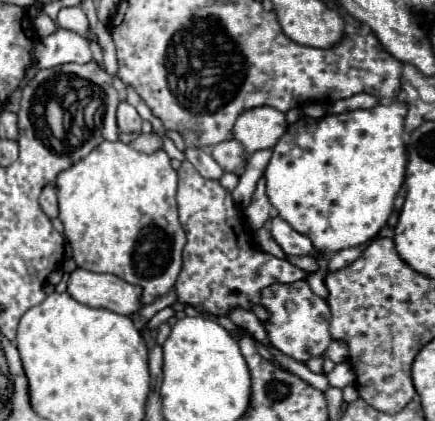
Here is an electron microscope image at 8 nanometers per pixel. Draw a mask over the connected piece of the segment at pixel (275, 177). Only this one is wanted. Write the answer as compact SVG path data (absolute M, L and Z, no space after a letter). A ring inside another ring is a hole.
M399 100L379 104L371 110L353 110L327 114L323 118L299 118L287 128L287 134L273 146L273 156L265 170L267 198L285 222L299 234L305 234L313 248L325 254L359 246L371 240L387 224L395 196L405 178L407 150L401 140L407 106Z

